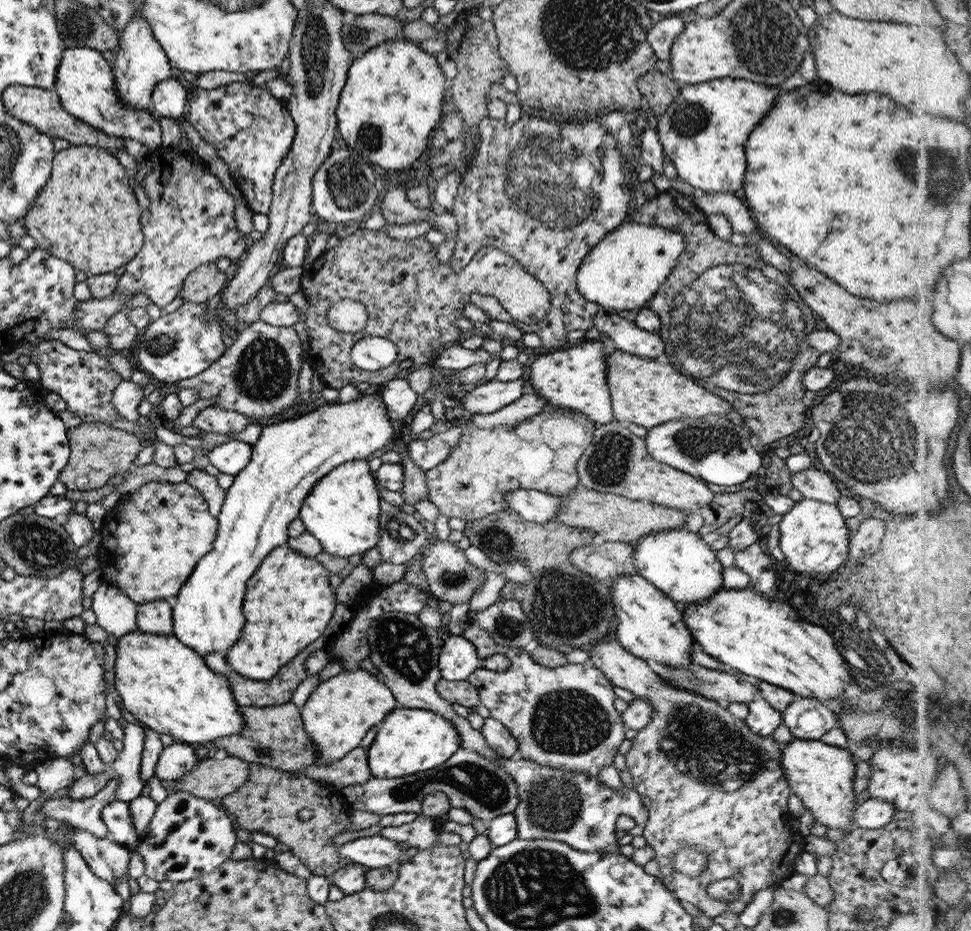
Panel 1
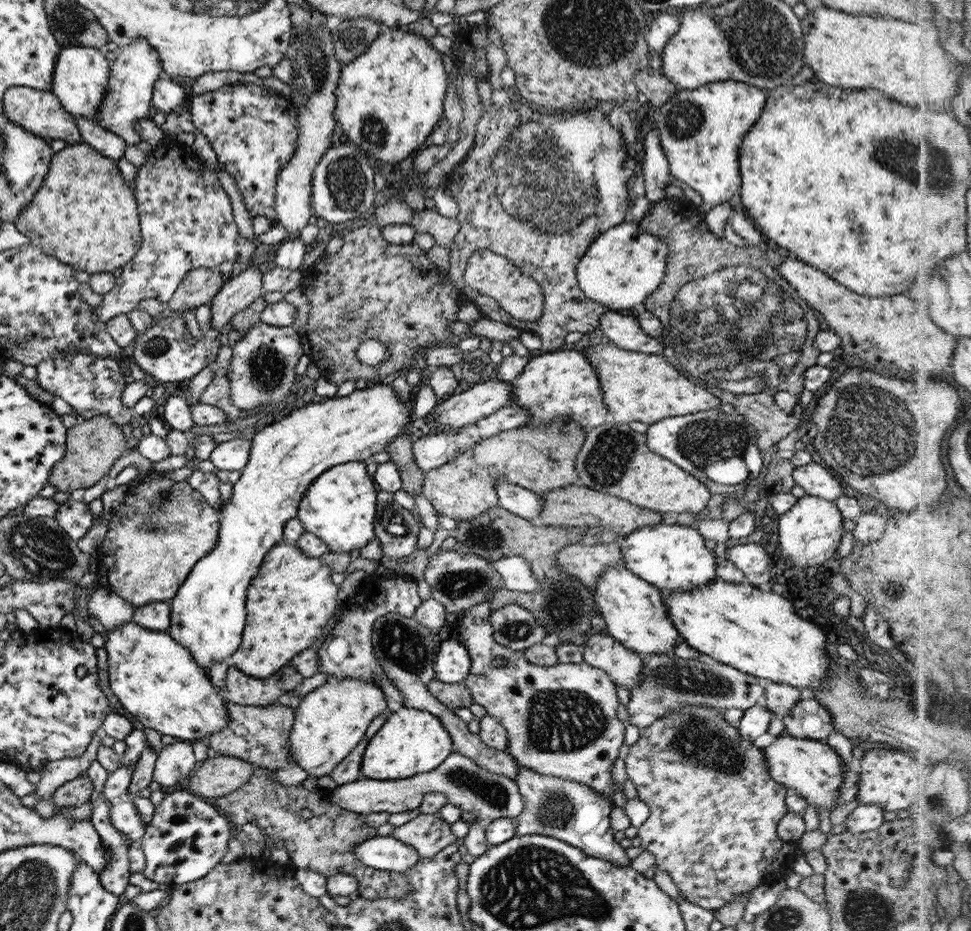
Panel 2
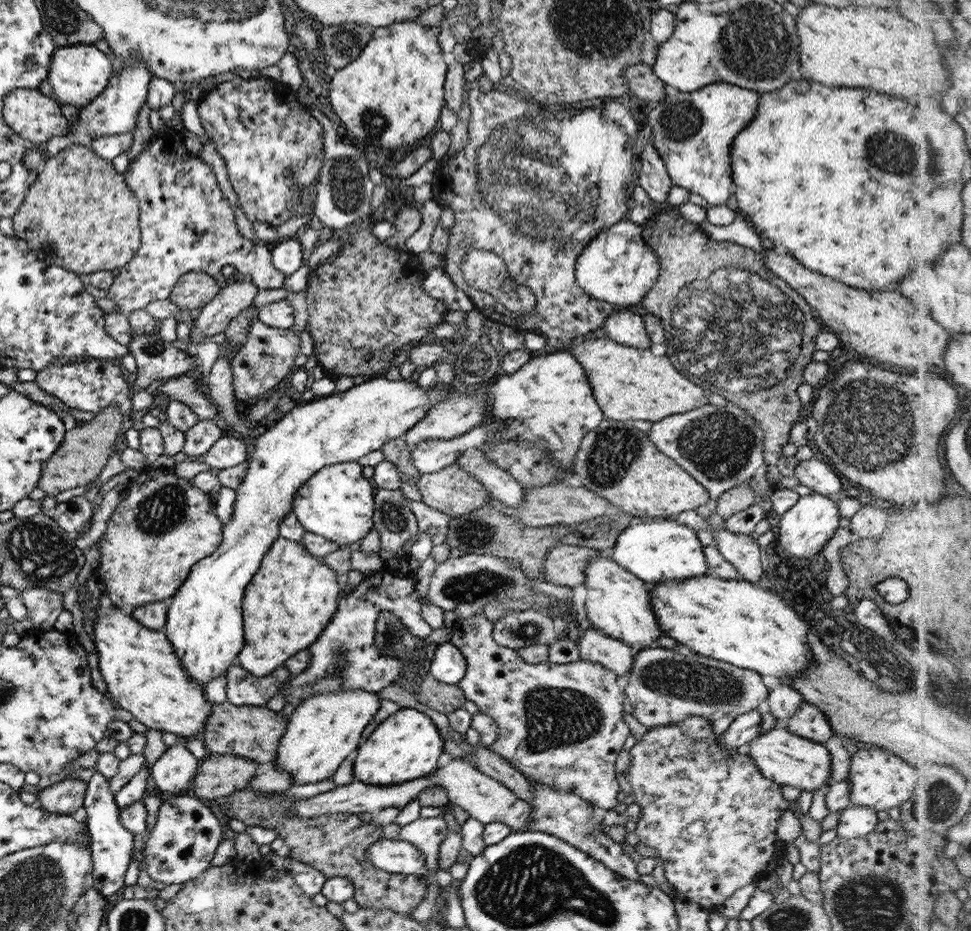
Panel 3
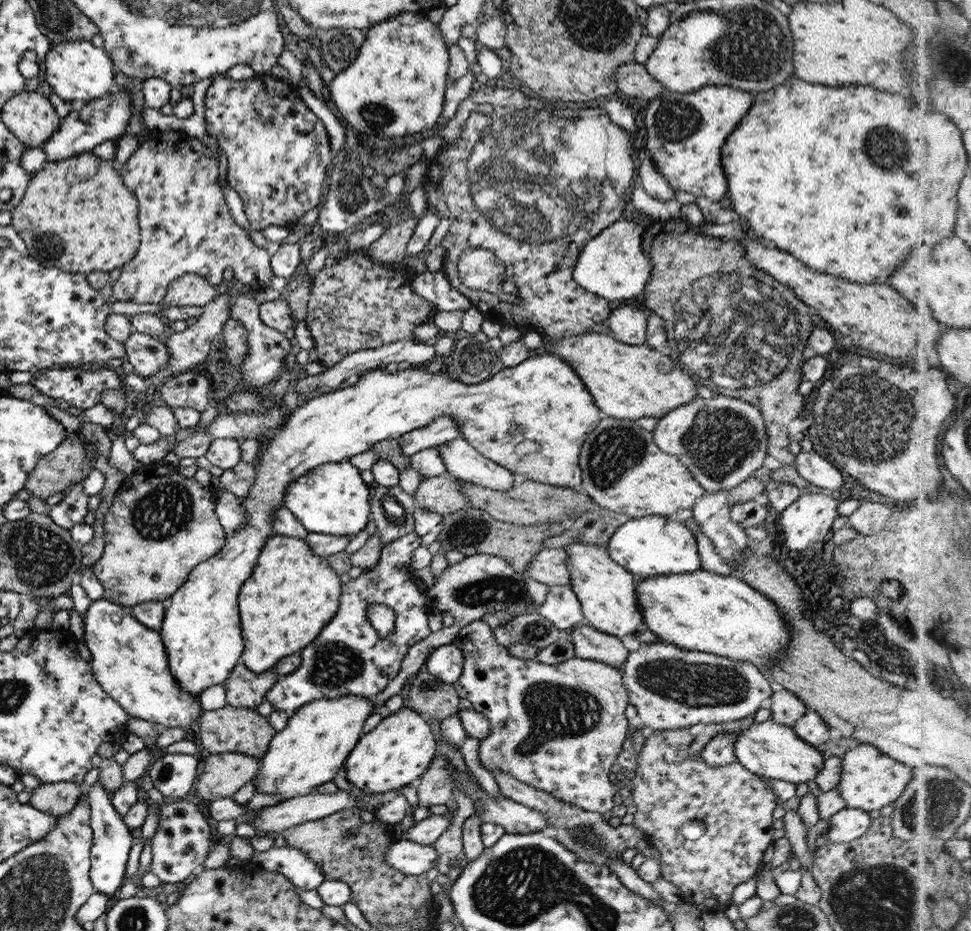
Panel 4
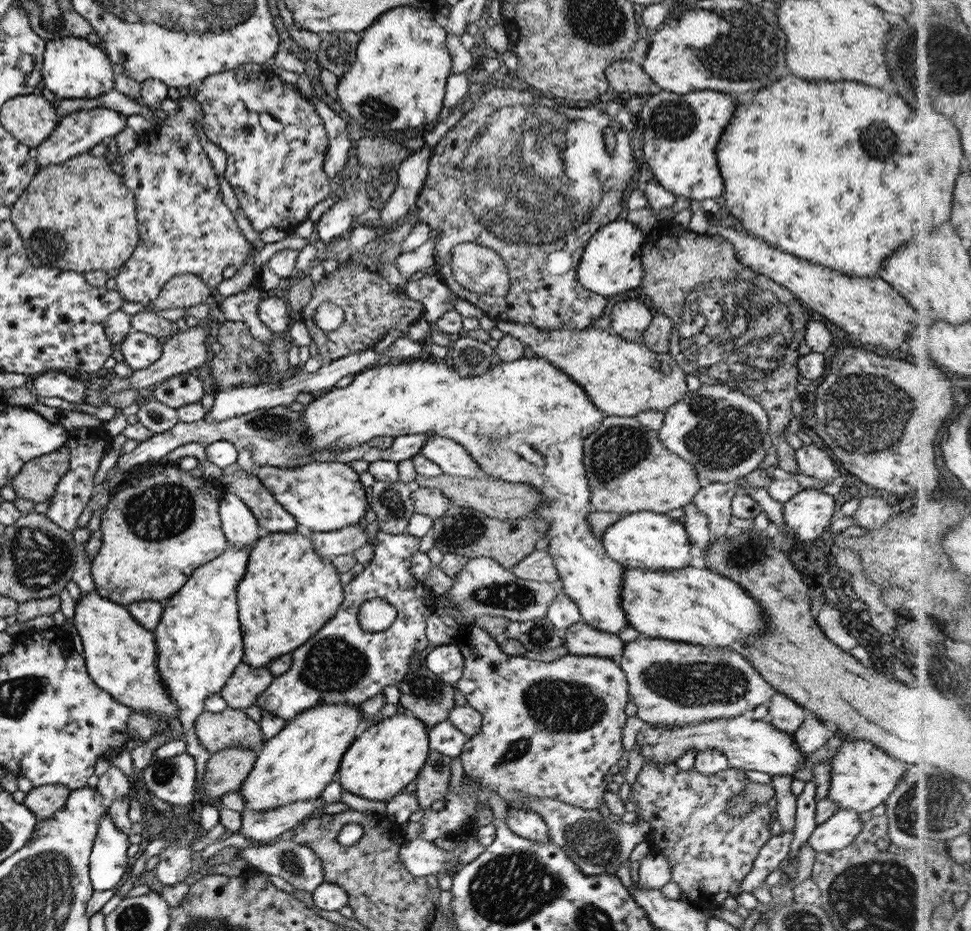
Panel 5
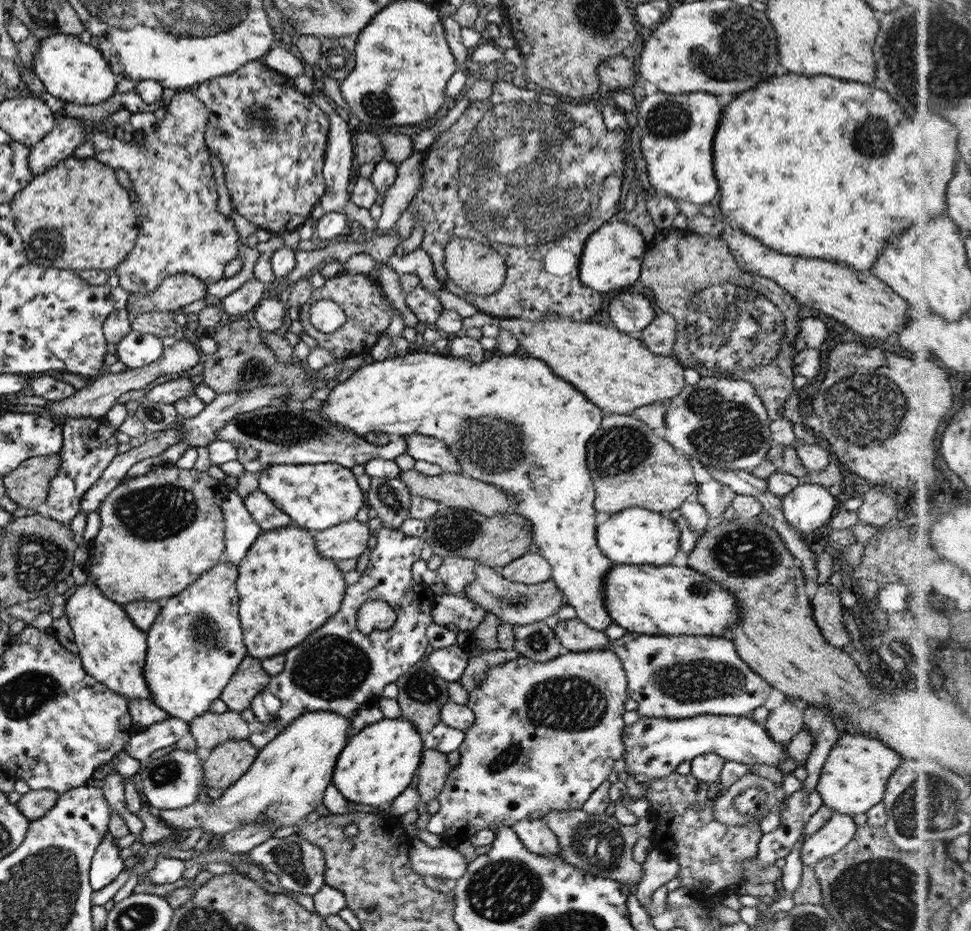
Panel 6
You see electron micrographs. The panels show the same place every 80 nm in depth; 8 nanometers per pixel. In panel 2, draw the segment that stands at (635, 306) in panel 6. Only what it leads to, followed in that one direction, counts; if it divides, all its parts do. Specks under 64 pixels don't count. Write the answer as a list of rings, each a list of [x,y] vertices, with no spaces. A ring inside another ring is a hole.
[[[607,310],[600,316],[598,329],[605,340],[623,350],[653,354],[662,348],[659,338],[647,336],[631,314],[622,315],[618,311]]]

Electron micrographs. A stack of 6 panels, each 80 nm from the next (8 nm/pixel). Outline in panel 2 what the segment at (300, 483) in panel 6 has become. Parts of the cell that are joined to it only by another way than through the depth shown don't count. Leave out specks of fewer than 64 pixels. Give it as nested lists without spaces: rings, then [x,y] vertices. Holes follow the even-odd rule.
[[[351,461],[328,468],[309,484],[309,488],[305,490],[304,496],[299,500],[297,521],[299,521],[304,531],[323,541],[328,546],[328,551],[349,553],[354,549],[361,550],[367,542],[375,538],[373,524],[376,511],[377,488],[372,481],[372,477],[367,475],[365,466],[366,464],[363,461]]]

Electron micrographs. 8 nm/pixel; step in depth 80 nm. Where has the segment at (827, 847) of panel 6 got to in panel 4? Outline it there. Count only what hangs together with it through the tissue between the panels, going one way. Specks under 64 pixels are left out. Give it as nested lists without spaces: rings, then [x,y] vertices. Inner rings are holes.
[[[843,807],[828,817],[827,829],[822,834],[828,844],[851,842],[867,830],[870,820],[865,810]]]

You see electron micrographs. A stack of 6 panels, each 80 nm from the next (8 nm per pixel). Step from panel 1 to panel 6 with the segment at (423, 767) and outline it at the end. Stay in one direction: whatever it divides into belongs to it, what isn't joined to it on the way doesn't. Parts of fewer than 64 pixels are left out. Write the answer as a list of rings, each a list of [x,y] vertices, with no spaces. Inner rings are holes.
[[[383,718],[347,738],[331,776],[331,784],[349,802],[371,806],[388,805],[407,788],[418,768],[423,746],[421,735],[408,719]]]

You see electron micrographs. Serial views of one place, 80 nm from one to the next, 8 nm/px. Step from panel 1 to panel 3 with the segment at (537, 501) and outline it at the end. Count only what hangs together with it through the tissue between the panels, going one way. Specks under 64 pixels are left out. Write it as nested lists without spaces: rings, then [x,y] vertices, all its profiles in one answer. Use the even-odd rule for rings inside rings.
[[[482,448],[465,449],[458,454],[455,461],[466,474],[478,480],[503,506],[515,510],[521,508],[524,489],[505,469],[500,469],[484,457]]]

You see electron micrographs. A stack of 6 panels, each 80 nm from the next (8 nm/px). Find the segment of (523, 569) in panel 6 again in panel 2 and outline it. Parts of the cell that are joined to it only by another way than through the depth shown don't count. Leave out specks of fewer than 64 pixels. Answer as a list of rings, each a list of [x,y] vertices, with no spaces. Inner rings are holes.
[[[571,543],[557,552],[557,567],[581,584],[594,584],[605,568],[623,566],[618,543],[583,546]]]

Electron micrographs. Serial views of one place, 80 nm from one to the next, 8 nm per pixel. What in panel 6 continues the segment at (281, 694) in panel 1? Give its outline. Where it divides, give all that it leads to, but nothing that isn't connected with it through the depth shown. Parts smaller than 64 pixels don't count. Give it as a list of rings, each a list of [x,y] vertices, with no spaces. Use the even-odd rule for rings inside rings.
[[[246,654],[219,698],[229,711],[240,713],[248,708],[254,696],[266,687],[269,679],[270,676],[262,669],[260,660]]]

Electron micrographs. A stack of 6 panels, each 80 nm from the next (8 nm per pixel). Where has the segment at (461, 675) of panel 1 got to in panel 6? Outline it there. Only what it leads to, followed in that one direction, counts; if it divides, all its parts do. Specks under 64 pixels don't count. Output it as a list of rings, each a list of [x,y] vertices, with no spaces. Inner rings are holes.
[[[455,644],[431,651],[426,657],[435,674],[445,682],[457,682],[466,667],[467,654]]]

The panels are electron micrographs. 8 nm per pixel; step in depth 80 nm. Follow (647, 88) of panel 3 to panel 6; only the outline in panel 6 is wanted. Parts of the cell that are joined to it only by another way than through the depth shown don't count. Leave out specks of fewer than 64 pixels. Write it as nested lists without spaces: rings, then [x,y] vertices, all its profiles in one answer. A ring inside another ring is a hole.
[[[623,55],[607,57],[597,66],[597,79],[601,85],[614,90],[628,91],[639,75],[633,69],[632,59],[624,58]]]

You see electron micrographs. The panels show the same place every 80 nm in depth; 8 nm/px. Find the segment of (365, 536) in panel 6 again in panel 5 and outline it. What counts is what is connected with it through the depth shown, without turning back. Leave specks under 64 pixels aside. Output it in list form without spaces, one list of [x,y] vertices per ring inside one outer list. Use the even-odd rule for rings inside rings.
[[[347,526],[330,532],[315,532],[311,535],[312,548],[317,556],[334,559],[352,554],[364,546],[366,532],[359,526]]]

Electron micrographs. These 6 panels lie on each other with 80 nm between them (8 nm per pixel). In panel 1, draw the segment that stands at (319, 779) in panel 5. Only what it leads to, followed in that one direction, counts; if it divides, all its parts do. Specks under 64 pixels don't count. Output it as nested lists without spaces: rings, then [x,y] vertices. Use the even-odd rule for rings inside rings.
[[[360,668],[343,669],[337,675],[320,681],[300,711],[301,726],[316,750],[317,765],[327,767],[357,748],[365,732],[371,726],[379,725],[383,717],[392,711],[394,702],[389,688]]]

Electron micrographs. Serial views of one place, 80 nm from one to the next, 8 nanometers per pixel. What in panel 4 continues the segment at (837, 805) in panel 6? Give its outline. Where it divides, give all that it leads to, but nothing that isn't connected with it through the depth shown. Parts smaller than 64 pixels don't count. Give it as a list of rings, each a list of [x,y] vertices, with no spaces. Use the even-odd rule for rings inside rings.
[[[853,742],[850,749],[840,757],[840,761],[841,778],[835,788],[845,807],[859,808],[866,812],[879,810],[887,804],[891,805],[911,780],[911,767],[889,758],[867,743]]]

